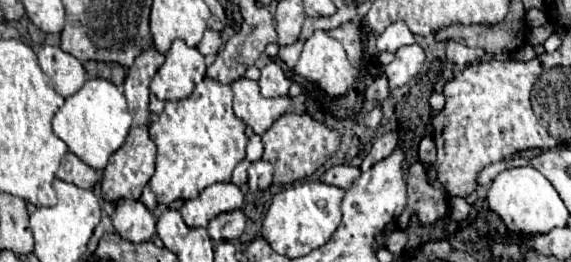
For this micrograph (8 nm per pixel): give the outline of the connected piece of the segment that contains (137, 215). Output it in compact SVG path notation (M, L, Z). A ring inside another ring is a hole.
M121 199L111 215L115 231L133 243L149 241L155 235L155 217L141 201Z

